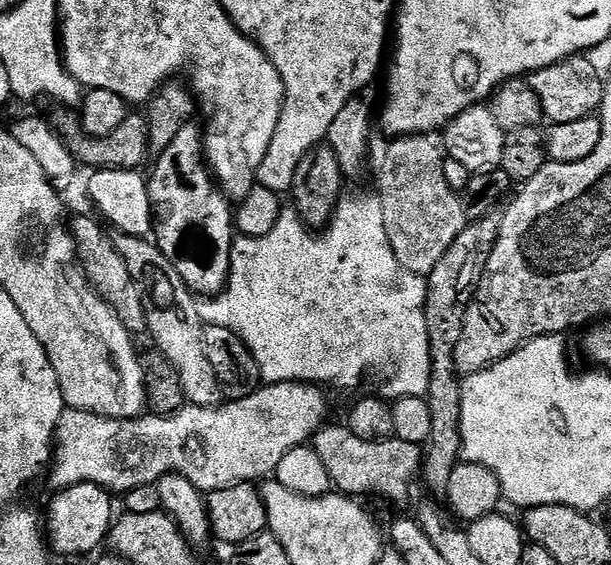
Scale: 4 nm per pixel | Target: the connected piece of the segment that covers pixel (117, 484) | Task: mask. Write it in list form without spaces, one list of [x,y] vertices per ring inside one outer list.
[[[303,381],[262,384],[251,395],[219,404],[213,409],[186,404],[178,413],[142,415],[131,419],[100,417],[87,411],[66,408],[57,424],[55,448],[51,453],[53,470],[48,470],[47,477],[49,475],[49,481],[54,485],[52,488],[57,491],[79,483],[95,483],[117,495],[130,493],[135,487],[156,485],[158,479],[168,473],[181,473],[205,495],[223,487],[257,483],[272,478],[287,451],[309,445],[313,436],[323,428],[327,421],[325,416],[329,413],[325,393],[322,386]]]

